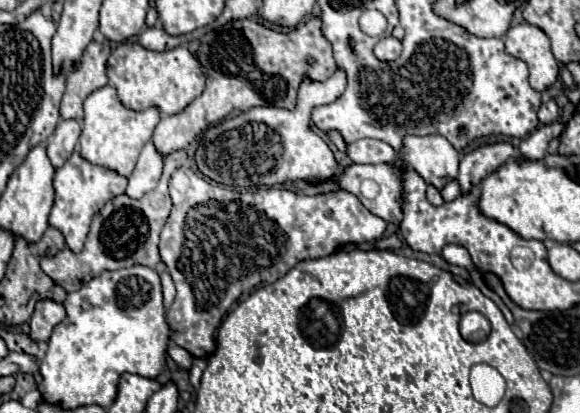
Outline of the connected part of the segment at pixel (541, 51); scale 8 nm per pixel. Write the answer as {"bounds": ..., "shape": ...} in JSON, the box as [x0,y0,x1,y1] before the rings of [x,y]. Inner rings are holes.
{"bounds":[504,23,560,91],"shape":[[[530,23],[514,25],[504,37],[506,53],[522,59],[530,71],[530,85],[536,91],[552,87],[558,79],[560,65],[550,51],[550,39],[546,33]]]}

